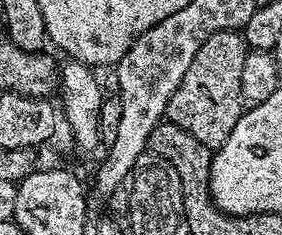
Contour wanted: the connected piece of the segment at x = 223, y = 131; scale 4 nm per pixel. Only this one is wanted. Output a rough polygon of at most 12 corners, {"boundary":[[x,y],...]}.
{"boundary":[[239,31],[202,42],[167,123],[220,148],[238,126]]}

